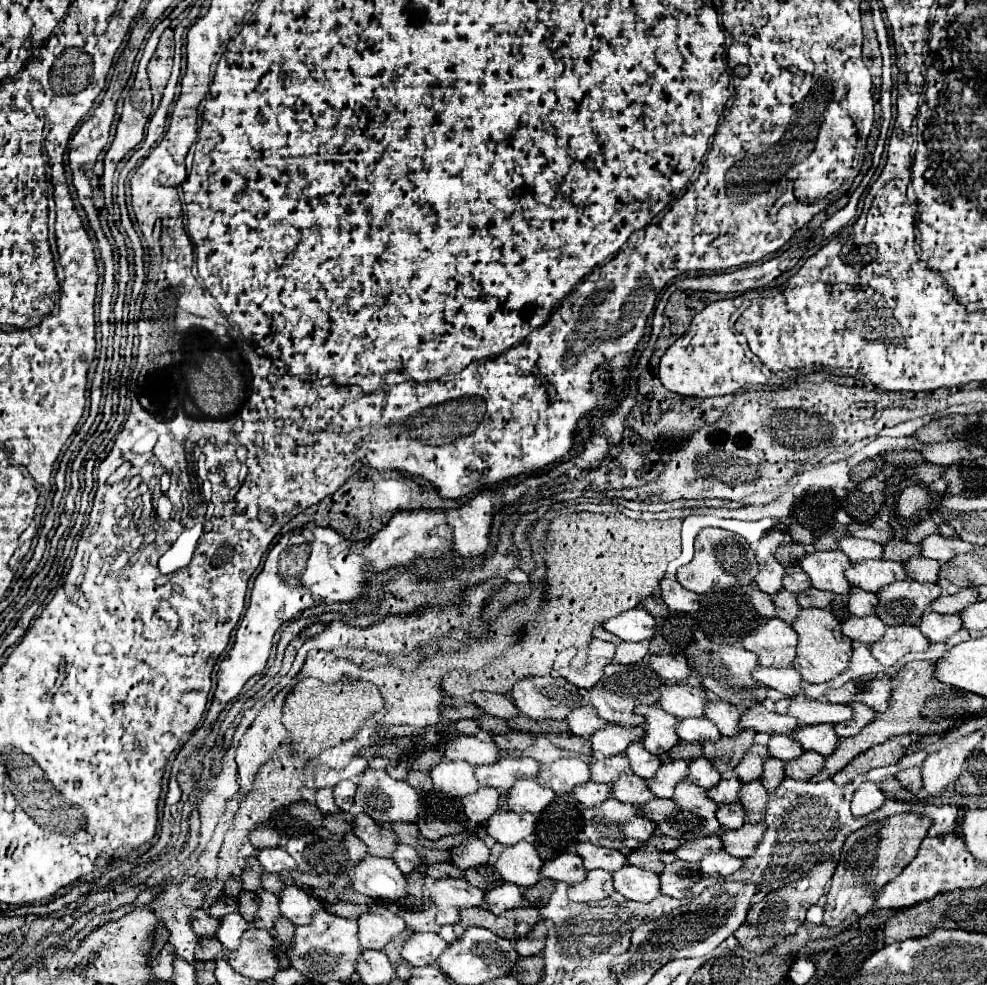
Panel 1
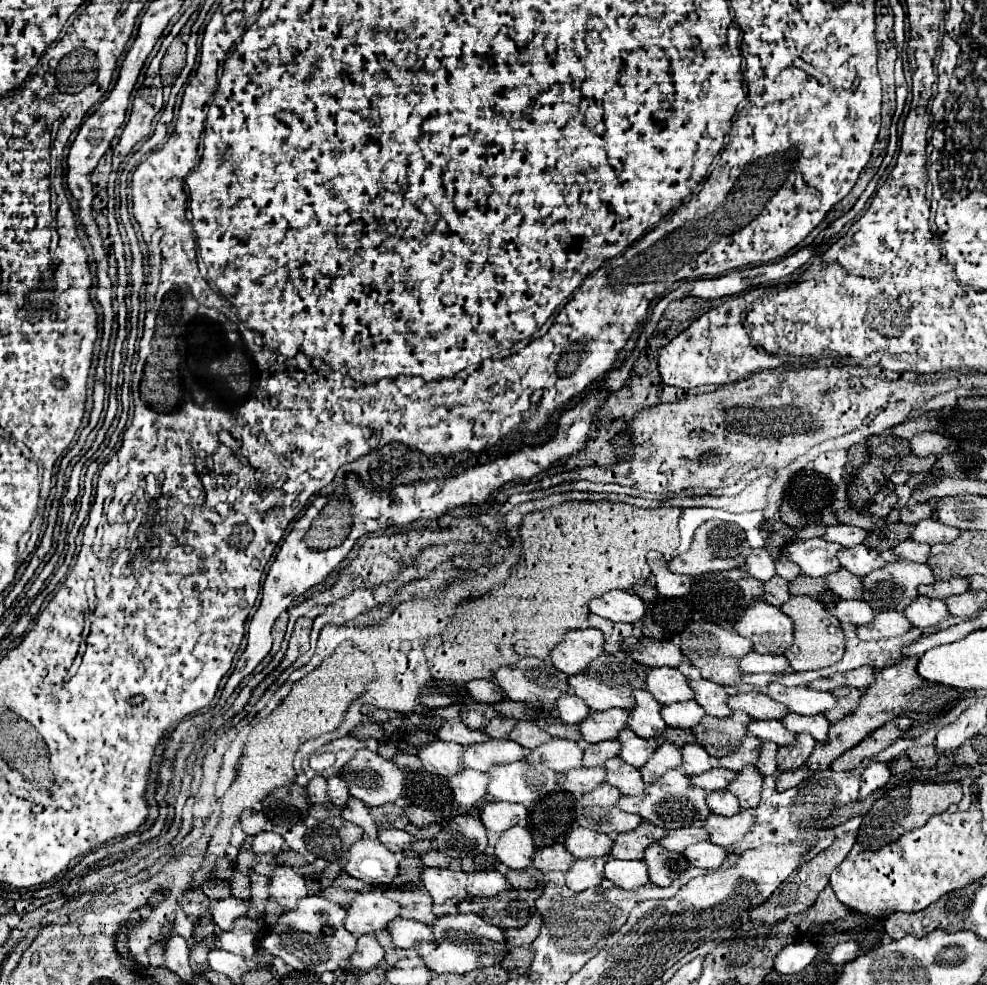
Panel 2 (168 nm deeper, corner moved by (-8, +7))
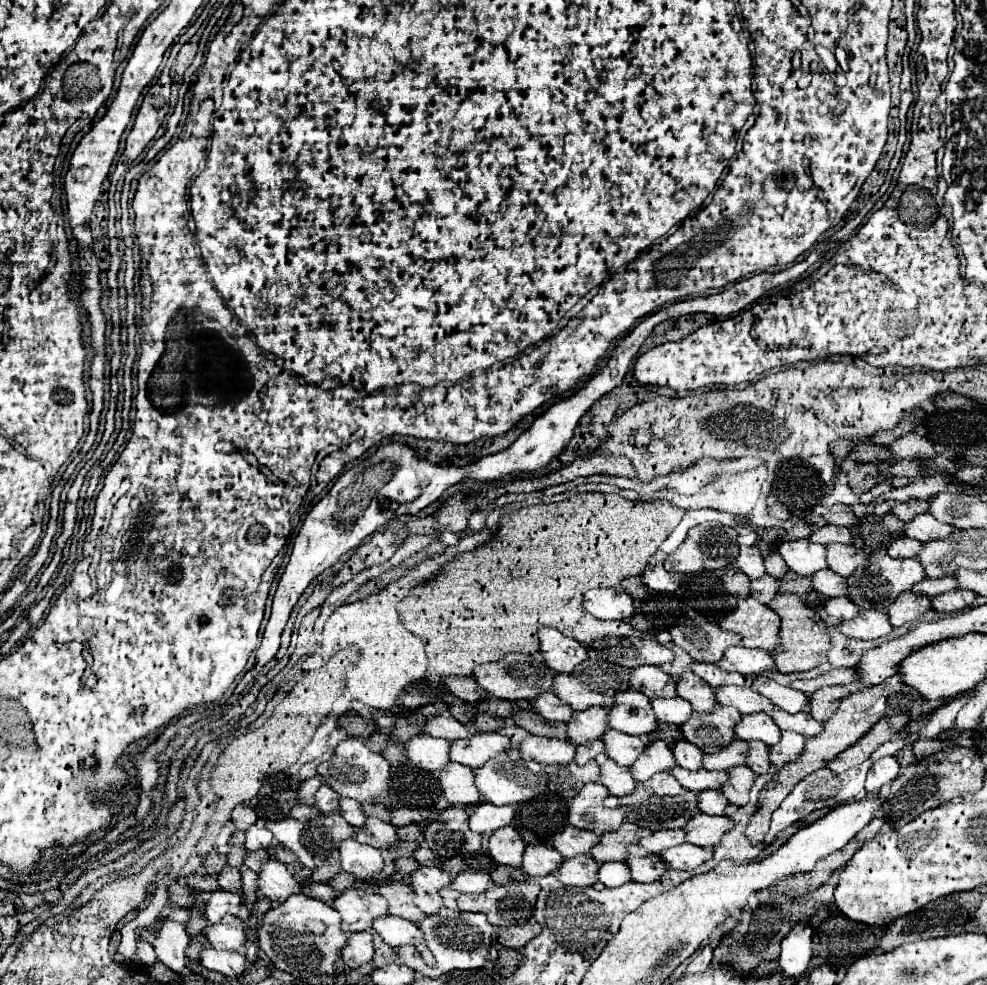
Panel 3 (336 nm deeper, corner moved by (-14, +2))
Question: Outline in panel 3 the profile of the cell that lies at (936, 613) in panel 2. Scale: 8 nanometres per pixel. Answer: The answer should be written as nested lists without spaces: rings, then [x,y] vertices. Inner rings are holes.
[[[914,592],[900,594],[896,602],[890,606],[890,610],[886,610],[894,626],[916,626],[916,622],[920,622],[920,618],[928,612],[932,612],[930,598]]]

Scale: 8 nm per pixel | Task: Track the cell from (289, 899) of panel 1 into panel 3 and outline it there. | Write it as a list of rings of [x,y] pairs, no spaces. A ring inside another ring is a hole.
[[[268,860],[258,874],[258,888],[266,898],[282,904],[288,896],[300,892],[300,882],[282,862]]]

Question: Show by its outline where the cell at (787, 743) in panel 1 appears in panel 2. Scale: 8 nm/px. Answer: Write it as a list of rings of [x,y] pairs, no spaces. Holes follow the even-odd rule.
[[[754,719],[750,725],[748,725],[748,733],[762,739],[762,741],[772,741],[776,745],[790,745],[796,741],[794,733],[788,733],[788,729],[776,721],[776,719]]]

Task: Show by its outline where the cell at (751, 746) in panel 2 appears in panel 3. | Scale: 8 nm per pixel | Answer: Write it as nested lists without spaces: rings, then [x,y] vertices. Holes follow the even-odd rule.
[[[734,740],[728,748],[720,750],[718,754],[706,754],[704,756],[704,768],[728,772],[734,766],[746,764],[746,758],[748,758],[748,742],[746,740]]]

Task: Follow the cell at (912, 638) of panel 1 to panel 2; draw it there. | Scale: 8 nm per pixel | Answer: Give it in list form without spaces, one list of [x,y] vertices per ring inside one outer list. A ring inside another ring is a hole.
[[[882,611],[876,613],[876,617],[872,619],[872,625],[860,625],[856,627],[856,633],[860,639],[870,641],[870,639],[888,639],[888,637],[896,637],[906,633],[908,629],[912,629],[912,625],[908,623],[908,619],[898,613],[898,611]]]

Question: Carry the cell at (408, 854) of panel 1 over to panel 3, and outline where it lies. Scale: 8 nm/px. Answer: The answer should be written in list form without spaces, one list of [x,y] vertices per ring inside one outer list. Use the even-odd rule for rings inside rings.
[[[368,818],[366,820],[366,830],[356,830],[354,838],[358,842],[364,842],[364,844],[370,844],[374,848],[380,848],[380,850],[388,850],[392,844],[396,844],[400,838],[398,838],[398,828],[388,824],[388,822],[382,822],[378,818]]]

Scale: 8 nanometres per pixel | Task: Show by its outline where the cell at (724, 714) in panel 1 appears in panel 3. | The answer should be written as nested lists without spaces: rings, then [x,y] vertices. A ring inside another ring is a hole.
[[[686,670],[676,680],[676,686],[678,686],[678,696],[688,700],[696,712],[712,712],[718,708],[716,692],[692,670]]]

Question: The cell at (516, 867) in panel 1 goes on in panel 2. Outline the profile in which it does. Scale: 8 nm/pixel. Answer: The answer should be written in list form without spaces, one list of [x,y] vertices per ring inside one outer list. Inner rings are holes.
[[[520,825],[500,833],[500,839],[496,843],[496,857],[506,867],[518,869],[518,871],[532,865],[534,851],[536,851],[536,845],[532,835]]]

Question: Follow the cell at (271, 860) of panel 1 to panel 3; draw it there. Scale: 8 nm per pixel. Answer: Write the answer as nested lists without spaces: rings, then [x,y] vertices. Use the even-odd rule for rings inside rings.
[[[252,826],[246,832],[246,850],[268,850],[274,842],[274,836],[266,828],[256,828]]]

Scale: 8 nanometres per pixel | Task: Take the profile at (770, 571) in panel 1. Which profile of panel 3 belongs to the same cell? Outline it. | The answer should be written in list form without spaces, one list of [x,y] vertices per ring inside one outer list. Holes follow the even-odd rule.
[[[750,546],[750,548],[740,548],[740,554],[736,558],[736,566],[750,578],[762,578],[766,576],[766,568],[764,568],[764,558],[758,550],[758,546]]]

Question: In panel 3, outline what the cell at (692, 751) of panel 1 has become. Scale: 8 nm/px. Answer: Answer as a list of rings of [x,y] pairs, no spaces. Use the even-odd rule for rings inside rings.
[[[660,724],[658,730],[652,734],[652,738],[656,738],[656,740],[664,740],[664,742],[672,748],[674,742],[684,740],[684,734],[682,734],[682,730],[680,730],[678,726],[666,726],[666,724]]]

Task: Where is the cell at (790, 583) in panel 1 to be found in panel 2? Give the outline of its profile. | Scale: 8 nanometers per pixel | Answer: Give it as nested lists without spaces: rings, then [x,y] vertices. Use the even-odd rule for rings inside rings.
[[[784,553],[774,561],[774,567],[776,567],[776,573],[778,573],[782,579],[786,579],[786,581],[792,581],[794,577],[800,575],[798,565],[794,565]]]

